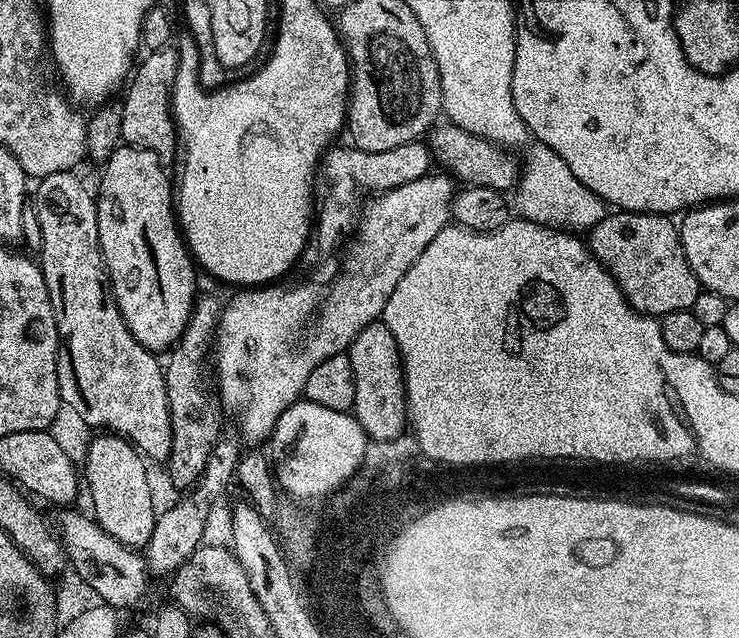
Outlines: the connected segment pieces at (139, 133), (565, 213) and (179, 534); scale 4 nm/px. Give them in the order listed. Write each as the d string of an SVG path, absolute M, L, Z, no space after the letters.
M167 46L149 51L145 56L144 61L141 59L135 65L123 89L120 139L125 145L150 150L160 159L160 165L168 170L176 164L177 133L172 111L172 90L176 86L178 52L175 47Z
M533 139L532 145L522 155L520 182L514 195L520 203L519 215L532 220L544 228L559 228L561 232L584 234L602 222L606 215L606 205L594 190L582 186L570 171L570 166L550 150L541 140Z
M235 435L227 436L217 440L216 445L210 450L210 458L206 458L206 470L202 470L191 491L181 495L184 497L173 508L168 508L165 512L163 509L157 515L154 534L150 534L150 542L142 552L149 569L155 575L156 572L160 576L166 575L167 572L175 573L182 565L188 563L188 559L201 547L205 539L204 527L208 524L208 507L227 490L228 483L233 483L242 455L241 441Z

